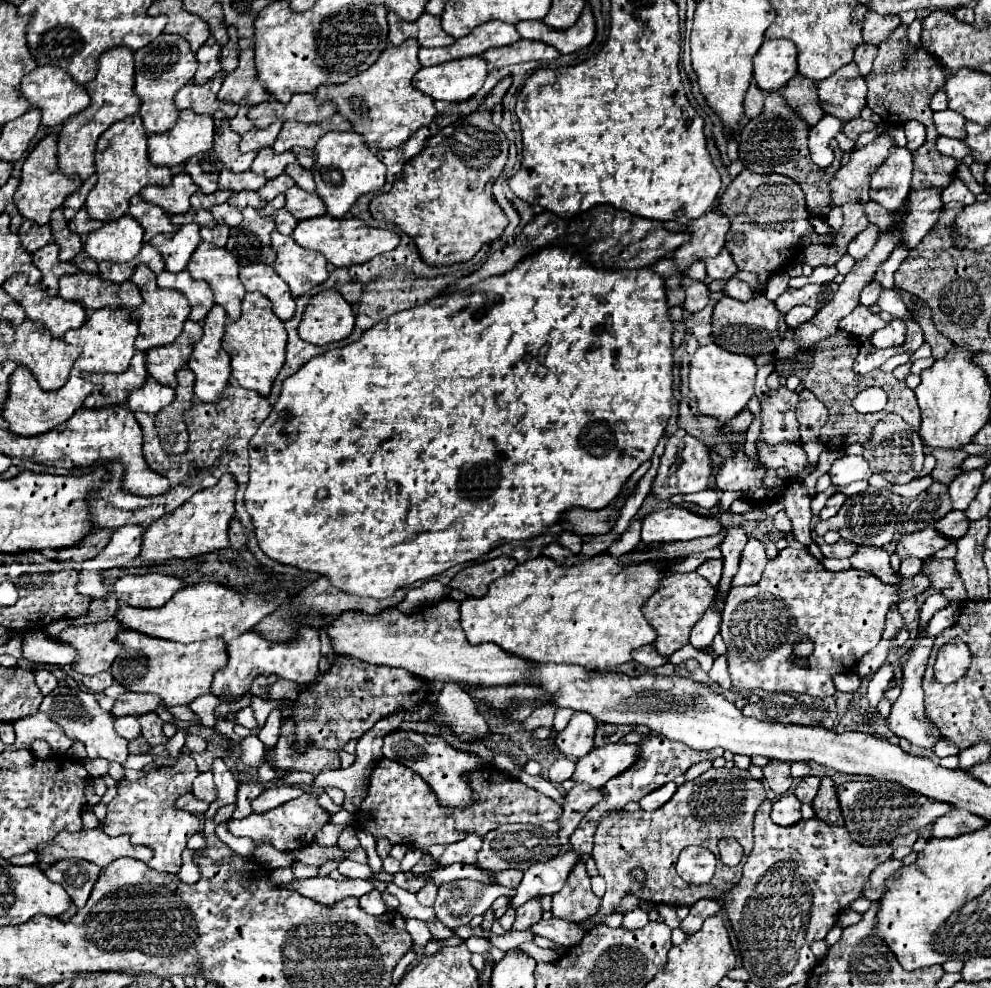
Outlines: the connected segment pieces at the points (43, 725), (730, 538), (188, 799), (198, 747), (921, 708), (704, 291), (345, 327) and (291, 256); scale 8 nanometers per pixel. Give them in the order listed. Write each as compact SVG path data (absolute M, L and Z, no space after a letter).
M35 713L21 717L13 723L15 727L15 749L31 749L31 743L38 739L45 740L52 752L58 756L65 756L74 741L63 733L63 729L47 715L47 713Z
M733 527L733 529L729 529L729 535L725 537L725 541L721 545L721 553L723 553L723 575L721 575L721 581L717 585L717 593L719 593L717 595L717 603L715 603L717 611L723 609L727 591L731 589L731 581L737 575L739 557L741 557L741 551L745 547L745 541L747 541L745 531L741 527Z
M185 793L183 797L177 799L177 807L179 809L185 809L185 811L191 811L195 815L199 813L205 813L209 809L209 803L207 801L199 801L193 793Z
M187 735L187 739L185 739L185 747L187 747L189 751L203 753L205 747L207 747L207 743L205 743L205 739L201 739L201 737L197 737L197 735Z
M919 637L913 647L911 647L911 655L909 659L905 661L903 665L903 691L899 695L899 699L893 703L893 709L887 717L887 723L889 723L889 729L897 735L897 737L905 737L911 745L917 745L917 747L923 747L923 749L933 749L933 745L941 739L941 733L939 729L929 721L929 717L925 715L925 705L923 705L923 689L921 689L921 677L925 673L925 667L927 667L927 659L929 659L929 653L935 645L935 639L933 637Z
M683 277L681 287L683 287L685 295L687 295L685 301L683 301L683 309L687 313L697 313L707 305L707 301L709 301L707 283L699 283L699 281L693 281L689 277Z
M323 289L307 303L299 323L299 337L313 345L327 345L347 339L353 327L351 305L335 289Z
M273 231L271 241L277 253L275 271L285 279L295 297L321 285L329 277L327 261L319 251L303 249L293 237L281 235L279 231Z

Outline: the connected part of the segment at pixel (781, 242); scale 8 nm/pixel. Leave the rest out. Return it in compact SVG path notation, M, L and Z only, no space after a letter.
M743 169L719 199L719 209L731 223L725 249L741 271L759 273L761 285L765 285L777 269L783 269L797 257L801 235L813 231L807 221L809 213L801 187L781 175L757 175Z

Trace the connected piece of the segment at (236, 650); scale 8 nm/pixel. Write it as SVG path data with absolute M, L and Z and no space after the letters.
M305 629L305 633L301 633L301 641L293 641L293 645L273 645L273 641L265 641L263 637L257 637L257 633L247 631L235 641L227 643L227 653L227 667L217 669L211 683L211 695L225 703L239 701L243 695L247 695L253 679L259 675L277 675L281 679L289 679L295 683L311 683L319 675L321 645L317 629Z

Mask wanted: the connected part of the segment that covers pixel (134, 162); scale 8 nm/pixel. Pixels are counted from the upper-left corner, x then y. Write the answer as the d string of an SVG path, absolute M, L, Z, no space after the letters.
M137 113L117 121L99 137L95 163L97 163L99 181L97 181L95 189L89 193L85 209L93 219L99 219L103 223L123 217L129 211L131 197L137 195L145 185L149 185L149 183L169 185L169 181L173 177L171 167L157 167L149 161L147 131L145 131L143 121Z

